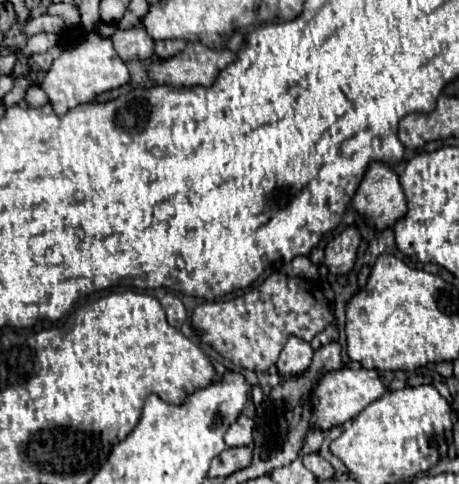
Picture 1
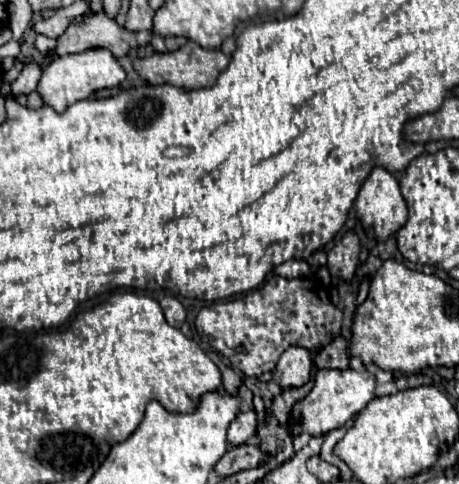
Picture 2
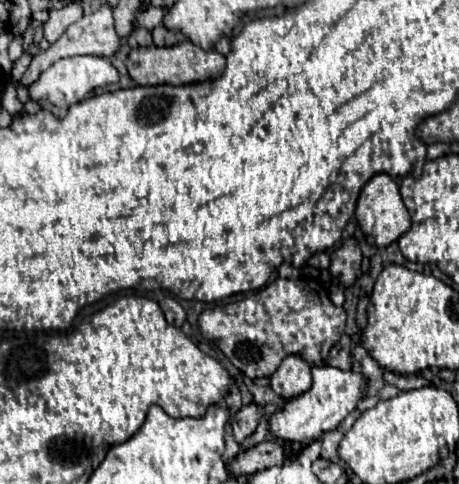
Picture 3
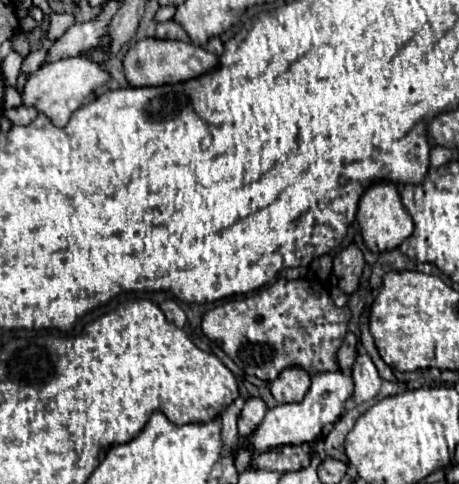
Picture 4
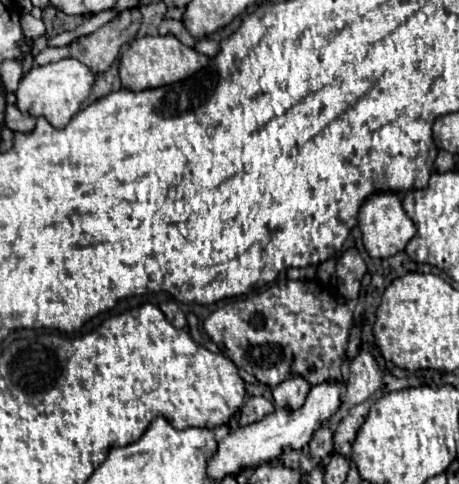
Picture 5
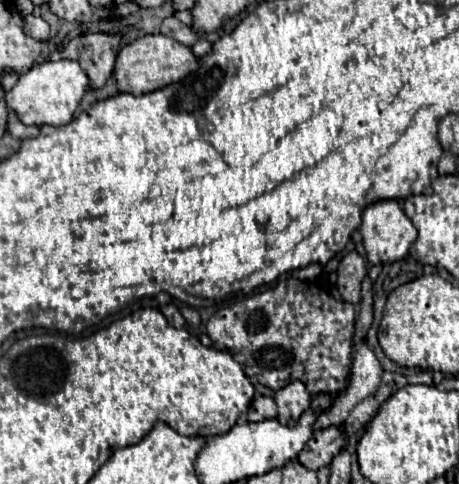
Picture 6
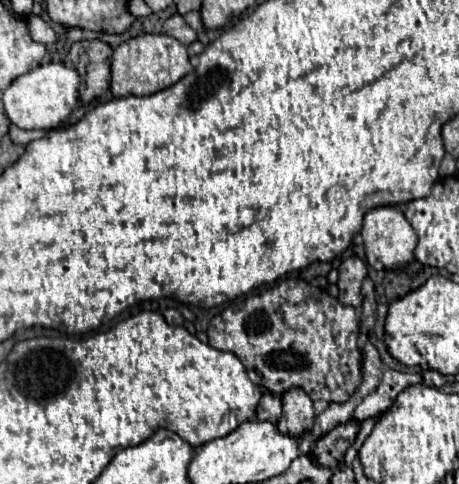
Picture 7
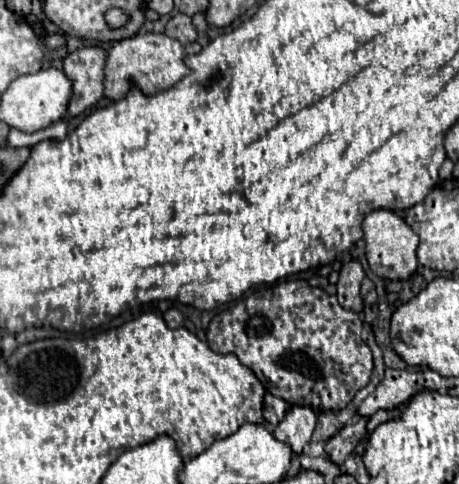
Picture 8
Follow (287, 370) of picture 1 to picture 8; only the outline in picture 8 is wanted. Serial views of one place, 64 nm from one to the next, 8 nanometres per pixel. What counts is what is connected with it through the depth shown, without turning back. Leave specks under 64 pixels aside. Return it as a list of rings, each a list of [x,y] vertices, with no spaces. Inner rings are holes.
[[[292,404],[284,416],[284,420],[274,428],[274,436],[286,444],[290,444],[290,448],[300,454],[304,444],[310,442],[312,430],[316,426],[316,412],[312,408],[300,408],[300,404]]]

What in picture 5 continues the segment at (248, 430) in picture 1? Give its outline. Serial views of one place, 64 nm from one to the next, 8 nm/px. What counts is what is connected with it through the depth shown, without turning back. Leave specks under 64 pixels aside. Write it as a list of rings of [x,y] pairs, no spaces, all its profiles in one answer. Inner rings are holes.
[[[250,396],[244,406],[242,406],[242,414],[240,414],[240,426],[248,426],[254,424],[256,420],[262,420],[266,414],[270,414],[274,410],[274,404],[266,398],[254,398]]]

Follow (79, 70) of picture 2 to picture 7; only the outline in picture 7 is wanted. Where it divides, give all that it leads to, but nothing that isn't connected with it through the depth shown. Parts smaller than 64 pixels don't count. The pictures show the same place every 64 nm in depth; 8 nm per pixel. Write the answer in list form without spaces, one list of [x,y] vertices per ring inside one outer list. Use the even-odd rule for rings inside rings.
[[[50,62],[50,64],[38,66],[36,70],[18,76],[4,90],[6,114],[12,124],[24,130],[58,128],[68,122],[68,116],[78,104],[78,86],[80,86],[80,74],[74,68],[68,68],[62,62]]]

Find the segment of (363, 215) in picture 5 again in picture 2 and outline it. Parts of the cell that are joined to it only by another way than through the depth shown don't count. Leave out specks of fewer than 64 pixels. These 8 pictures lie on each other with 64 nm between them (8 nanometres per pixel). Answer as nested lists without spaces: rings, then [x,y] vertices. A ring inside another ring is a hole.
[[[376,166],[370,172],[370,176],[364,180],[364,184],[354,200],[354,208],[356,208],[356,216],[362,220],[364,230],[374,234],[376,240],[386,240],[388,236],[398,232],[398,228],[404,226],[404,222],[408,218],[408,208],[404,204],[398,180],[392,176],[392,172],[388,172],[386,168],[380,168],[380,166]]]

